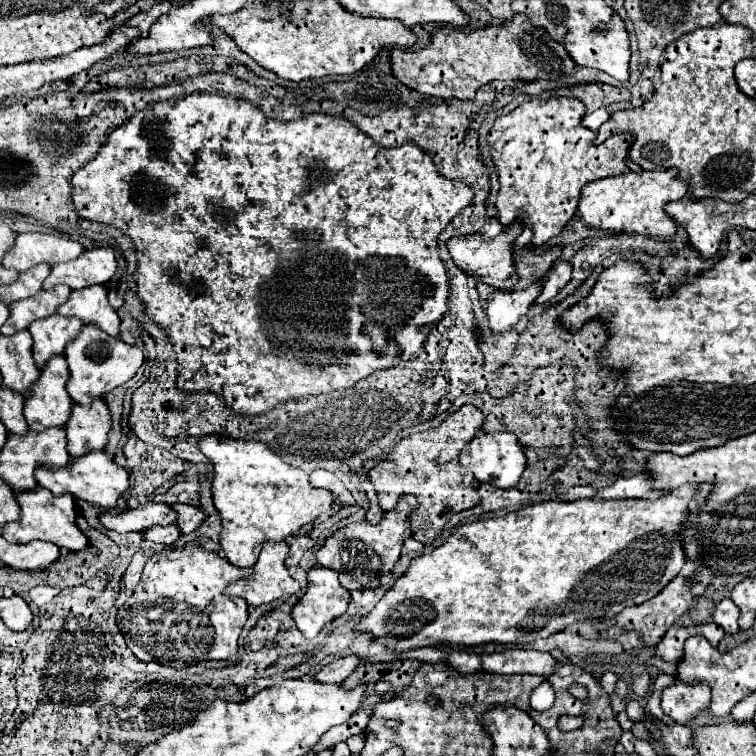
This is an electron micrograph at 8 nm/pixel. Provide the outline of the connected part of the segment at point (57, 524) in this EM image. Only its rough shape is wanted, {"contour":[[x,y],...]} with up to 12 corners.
{"contour":[[44,487],[16,493],[20,519],[10,543],[50,541],[82,551],[76,499]]}

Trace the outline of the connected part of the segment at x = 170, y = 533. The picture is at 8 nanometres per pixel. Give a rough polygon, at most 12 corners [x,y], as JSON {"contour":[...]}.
{"contour":[[176,525],[154,527],[144,537],[154,543],[172,545],[180,537]]}

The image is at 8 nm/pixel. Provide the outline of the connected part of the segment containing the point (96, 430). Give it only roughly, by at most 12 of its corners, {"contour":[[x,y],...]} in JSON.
{"contour":[[102,399],[74,403],[68,453],[78,459],[108,445],[112,417]]}

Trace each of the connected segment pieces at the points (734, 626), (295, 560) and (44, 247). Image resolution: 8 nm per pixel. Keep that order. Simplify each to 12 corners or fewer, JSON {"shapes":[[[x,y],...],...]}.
{"shapes":[[[722,599],[714,613],[726,633],[738,631],[738,607]],[[294,537],[288,567],[296,567],[302,555],[314,547],[310,537]],[[20,233],[4,257],[26,273],[38,263],[76,259],[78,241],[50,233]]]}

